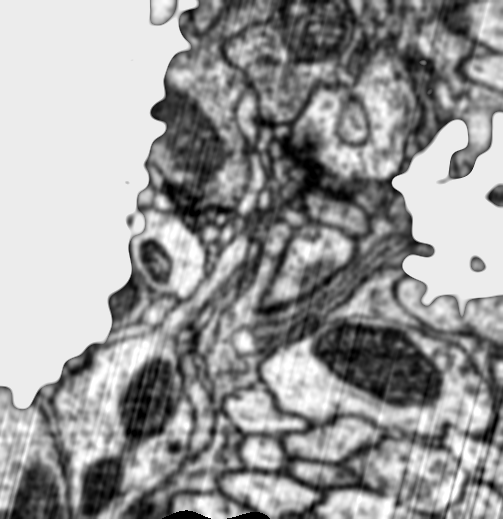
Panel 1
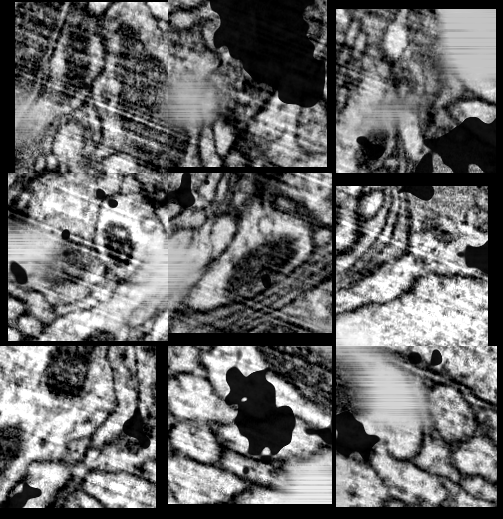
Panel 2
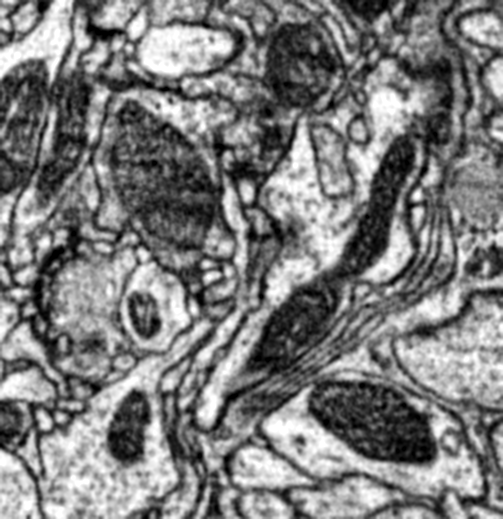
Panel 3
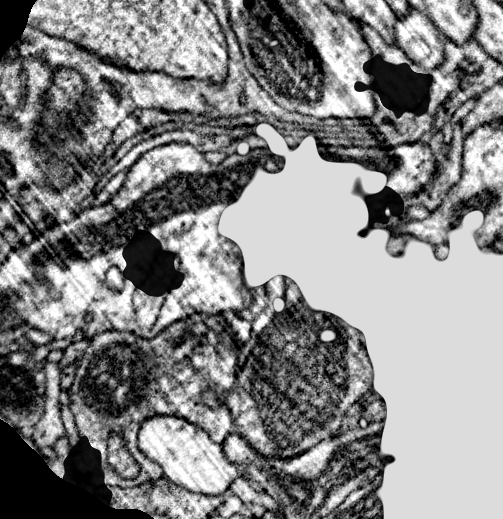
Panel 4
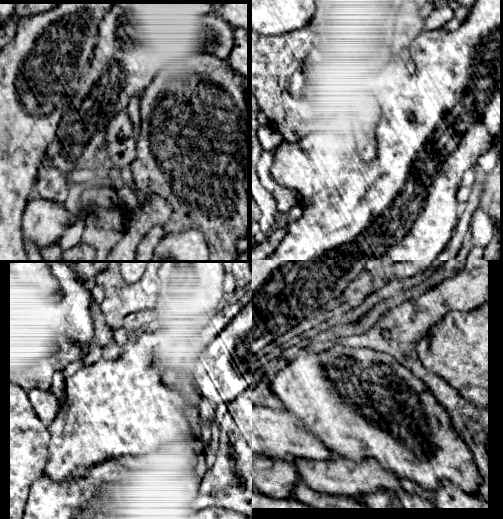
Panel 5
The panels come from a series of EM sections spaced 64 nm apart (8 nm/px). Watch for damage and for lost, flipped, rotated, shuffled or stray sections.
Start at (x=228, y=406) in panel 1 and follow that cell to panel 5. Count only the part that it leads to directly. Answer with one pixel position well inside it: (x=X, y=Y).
(x=278, y=434)

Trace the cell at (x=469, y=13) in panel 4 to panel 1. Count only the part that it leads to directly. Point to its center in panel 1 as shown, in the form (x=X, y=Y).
(x=274, y=495)

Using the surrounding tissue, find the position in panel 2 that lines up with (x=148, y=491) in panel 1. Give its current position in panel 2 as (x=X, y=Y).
(x=56, y=457)

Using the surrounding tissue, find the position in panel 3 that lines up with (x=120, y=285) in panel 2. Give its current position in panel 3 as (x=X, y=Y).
(x=148, y=351)

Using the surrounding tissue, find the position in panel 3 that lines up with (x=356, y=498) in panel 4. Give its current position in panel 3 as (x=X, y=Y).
(x=38, y=121)

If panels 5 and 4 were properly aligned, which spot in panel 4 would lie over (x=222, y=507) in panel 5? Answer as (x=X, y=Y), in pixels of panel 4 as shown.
(x=485, y=50)

